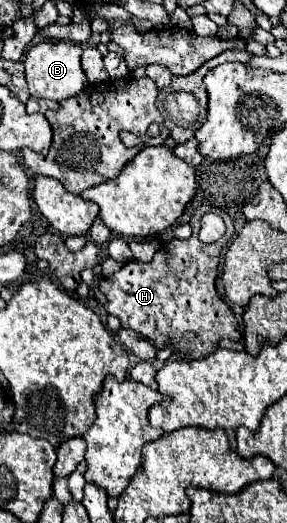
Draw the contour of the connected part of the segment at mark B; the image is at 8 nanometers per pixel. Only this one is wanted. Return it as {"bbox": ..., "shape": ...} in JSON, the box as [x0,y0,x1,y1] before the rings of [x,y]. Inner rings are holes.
{"bbox":[24,40,88,102],"shape":[[[42,40],[36,46],[32,46],[24,60],[30,94],[36,98],[48,98],[56,102],[80,94],[88,84],[80,64],[80,56],[82,56],[82,46],[70,40]]]}

